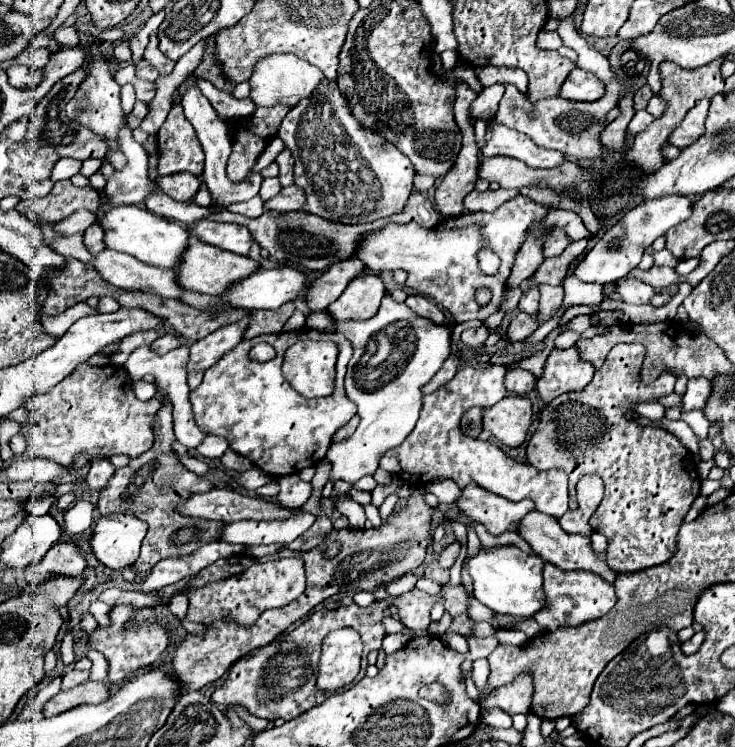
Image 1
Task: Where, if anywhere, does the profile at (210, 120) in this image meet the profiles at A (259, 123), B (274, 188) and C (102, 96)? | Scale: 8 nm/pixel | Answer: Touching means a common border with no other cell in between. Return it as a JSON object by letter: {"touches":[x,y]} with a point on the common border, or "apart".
{"A":{"touches":[226,164]},"B":{"touches":[261,186]},"C":"apart"}

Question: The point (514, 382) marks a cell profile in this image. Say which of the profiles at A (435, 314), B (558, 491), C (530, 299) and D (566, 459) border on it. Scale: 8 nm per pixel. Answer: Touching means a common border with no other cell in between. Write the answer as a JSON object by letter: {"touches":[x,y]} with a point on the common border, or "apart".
{"A":"apart","B":{"touches":[503,382]},"C":"apart","D":"apart"}

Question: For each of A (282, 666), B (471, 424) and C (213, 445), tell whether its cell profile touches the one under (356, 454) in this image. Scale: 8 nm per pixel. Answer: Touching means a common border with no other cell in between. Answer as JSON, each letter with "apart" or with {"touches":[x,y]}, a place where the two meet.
{"A":"apart","B":"apart","C":"apart"}

